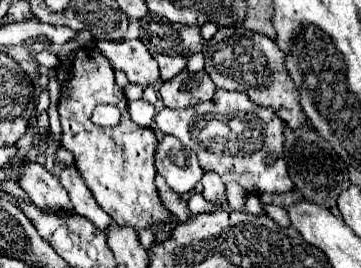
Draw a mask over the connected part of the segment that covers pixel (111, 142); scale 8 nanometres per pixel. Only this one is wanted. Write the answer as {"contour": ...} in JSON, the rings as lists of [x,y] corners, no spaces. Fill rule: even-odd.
{"contour":[[[80,48],[74,58],[74,96],[62,100],[58,106],[62,120],[62,146],[74,154],[74,164],[82,174],[86,186],[94,194],[104,212],[112,216],[118,226],[130,226],[134,230],[154,228],[154,242],[162,244],[174,232],[178,220],[166,208],[162,208],[158,188],[154,184],[156,166],[154,150],[158,140],[152,130],[136,126],[126,110],[126,96],[114,80],[114,68],[110,62],[92,48]],[[98,104],[114,104],[120,108],[122,118],[114,128],[100,128],[90,122],[92,110]]]}

